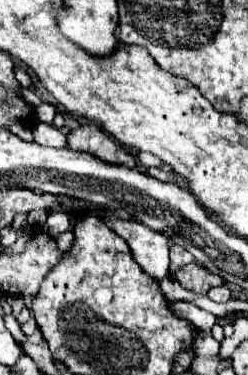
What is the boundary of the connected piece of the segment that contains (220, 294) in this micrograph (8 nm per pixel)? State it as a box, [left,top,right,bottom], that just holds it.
[207,285,231,303]

